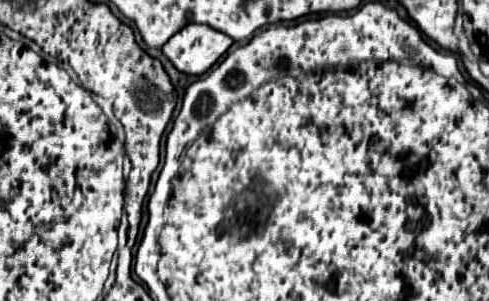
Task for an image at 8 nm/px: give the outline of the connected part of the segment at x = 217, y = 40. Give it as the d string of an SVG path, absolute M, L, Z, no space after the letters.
M191 24L163 46L165 56L179 72L203 74L207 72L233 44L233 40L203 24Z

